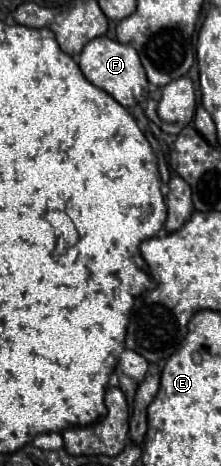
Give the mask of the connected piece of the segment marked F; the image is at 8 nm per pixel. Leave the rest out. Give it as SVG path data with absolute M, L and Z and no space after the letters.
M107 36L95 38L95 40L87 42L87 46L83 48L83 52L79 56L79 68L85 74L85 78L91 80L91 84L105 90L109 96L113 96L125 108L131 108L137 102L147 98L149 82L147 82L145 70L141 66L141 60L137 56L135 48L131 48L127 44L121 44Z

